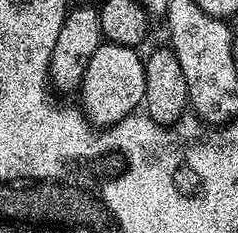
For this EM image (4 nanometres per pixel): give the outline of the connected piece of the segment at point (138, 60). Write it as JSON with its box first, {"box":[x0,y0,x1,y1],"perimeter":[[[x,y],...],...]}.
{"box":[78,42,146,129],"perimeter":[[[103,42],[86,65],[84,80],[78,88],[79,106],[85,119],[97,129],[113,127],[127,115],[133,114],[143,104],[146,93],[145,56],[135,47]]]}

